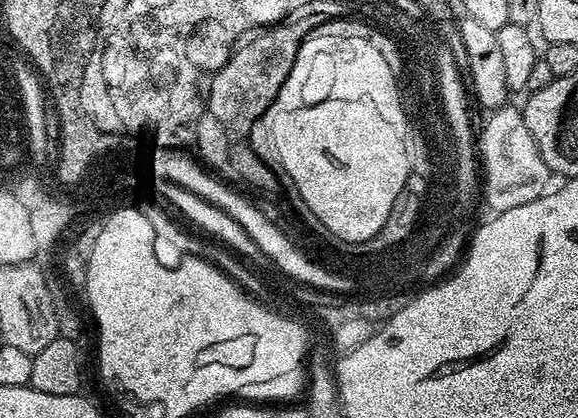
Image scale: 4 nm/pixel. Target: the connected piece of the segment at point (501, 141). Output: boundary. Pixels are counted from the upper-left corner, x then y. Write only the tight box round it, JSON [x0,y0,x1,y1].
[477,104,553,212]

